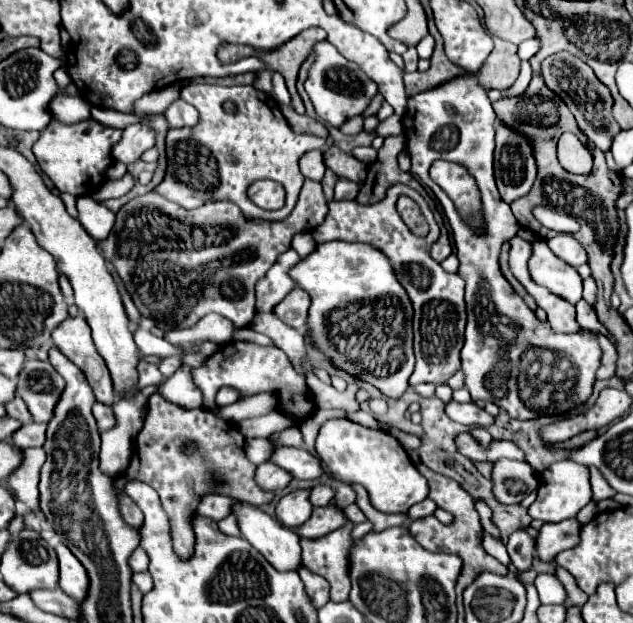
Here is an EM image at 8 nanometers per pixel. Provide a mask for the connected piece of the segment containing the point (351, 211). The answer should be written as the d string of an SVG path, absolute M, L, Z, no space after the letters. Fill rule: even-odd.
M402 183L389 186L383 200L375 204L357 204L355 200L347 202L331 202L331 210L327 218L311 232L315 242L327 242L327 240L345 240L345 242L363 242L377 250L381 250L399 280L399 284L405 288L405 292L411 298L413 304L413 342L415 342L415 372L411 374L411 386L417 386L421 382L431 382L435 386L445 384L459 368L459 352L463 348L463 332L467 323L466 304L464 300L465 281L459 274L445 272L439 262L435 262L429 256L429 246L435 242L435 236L417 238L409 232L409 228L403 224L401 216L395 210L395 202L402 195L413 198L421 208L423 216L431 218L431 232L439 232L439 226L427 208L427 202L423 196Z

